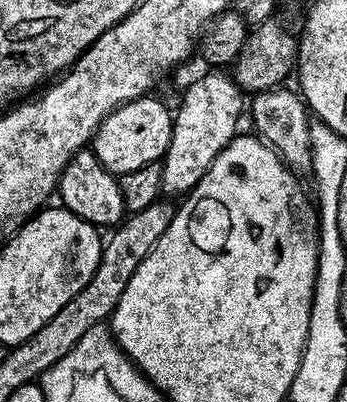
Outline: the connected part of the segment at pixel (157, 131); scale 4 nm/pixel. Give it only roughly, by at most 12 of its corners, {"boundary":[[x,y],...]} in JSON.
{"boundary":[[153,94],[98,123],[94,156],[116,177],[157,163],[174,117]]}

